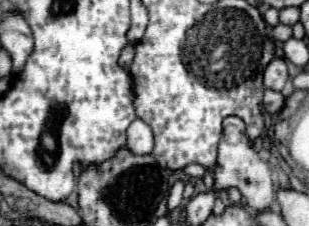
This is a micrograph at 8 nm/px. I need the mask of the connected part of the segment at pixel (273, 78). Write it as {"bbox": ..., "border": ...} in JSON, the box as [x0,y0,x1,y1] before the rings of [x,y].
{"bbox":[263,58,289,92],"border":[[[281,58],[271,60],[269,66],[265,68],[265,74],[263,74],[263,84],[265,84],[265,88],[281,92],[281,90],[285,88],[287,80],[289,80],[289,74],[287,74],[285,62],[283,62]]]}

